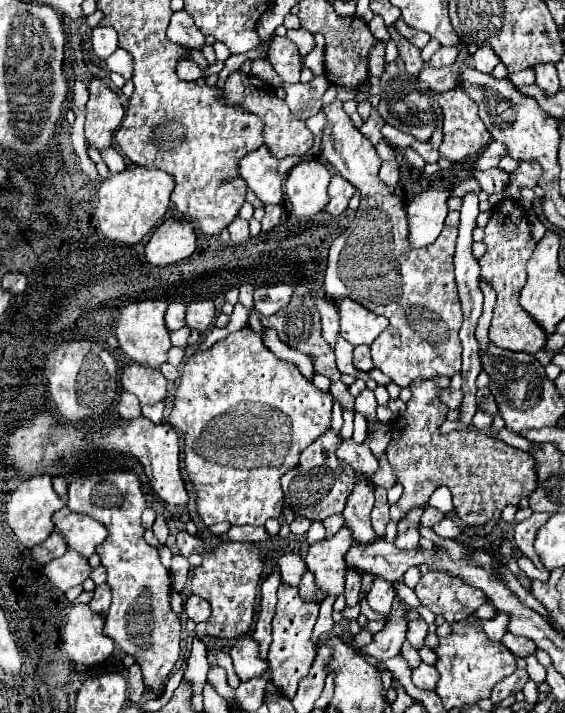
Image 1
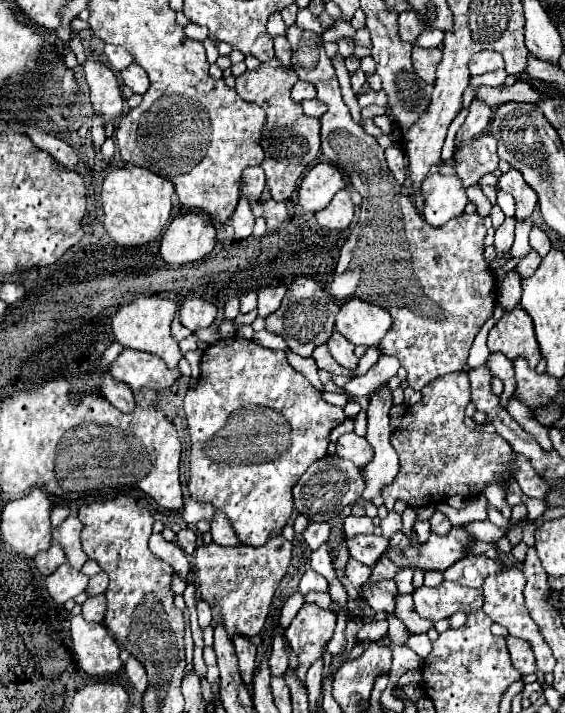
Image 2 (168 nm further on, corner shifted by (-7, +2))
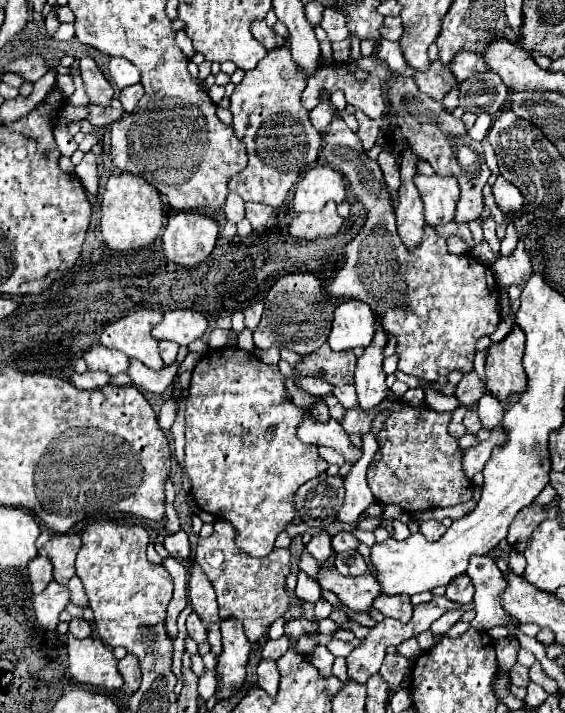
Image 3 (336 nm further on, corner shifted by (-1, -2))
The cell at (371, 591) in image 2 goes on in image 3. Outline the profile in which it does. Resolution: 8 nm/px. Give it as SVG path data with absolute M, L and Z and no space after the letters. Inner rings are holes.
M321 565L319 585L337 593L341 603L353 611L369 611L375 597L379 597L379 581L371 573L361 577L345 577L335 569L325 569Z

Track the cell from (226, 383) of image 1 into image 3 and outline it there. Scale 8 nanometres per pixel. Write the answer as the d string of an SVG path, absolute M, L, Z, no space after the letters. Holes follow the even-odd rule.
M239 347L213 349L201 357L193 369L189 401L187 401L187 429L185 429L185 467L183 473L191 481L191 497L203 509L217 519L229 521L235 527L235 543L243 553L251 557L265 557L273 551L275 537L297 515L293 507L293 495L301 483L327 471L329 463L317 453L315 445L307 445L297 437L303 415L317 419L331 419L327 403L321 399L307 409L297 407L287 399L285 377L277 365L259 361L253 353Z

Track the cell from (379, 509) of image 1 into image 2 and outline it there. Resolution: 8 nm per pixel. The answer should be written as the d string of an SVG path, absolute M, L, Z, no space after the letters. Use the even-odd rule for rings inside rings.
M463 371L449 373L421 389L423 399L406 408L401 427L392 432L391 445L399 455L399 473L389 487L383 489L385 507L389 515L381 521L383 535L389 539L401 529L401 517L393 511L395 501L405 501L409 507L419 509L439 503L447 497L461 495L475 499L483 489L497 481L497 469L507 467L513 459L513 449L501 435L489 431L473 431L463 423L465 407L471 401L469 377Z

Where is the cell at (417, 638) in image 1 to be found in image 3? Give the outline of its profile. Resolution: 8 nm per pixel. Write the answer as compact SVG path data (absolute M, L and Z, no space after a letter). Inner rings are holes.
M379 595L373 601L373 607L377 611L381 611L385 617L393 617L401 623L409 623L411 613L413 613L413 605L409 601L409 595Z

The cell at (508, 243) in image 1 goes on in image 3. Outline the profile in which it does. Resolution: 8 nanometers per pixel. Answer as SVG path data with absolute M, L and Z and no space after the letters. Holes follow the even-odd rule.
M513 325L505 339L493 343L487 349L485 373L487 389L507 401L511 393L521 393L527 389L527 375L523 375L523 331Z

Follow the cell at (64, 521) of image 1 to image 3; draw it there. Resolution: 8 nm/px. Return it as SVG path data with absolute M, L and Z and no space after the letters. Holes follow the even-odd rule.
M67 533L67 535L53 535L43 551L53 563L53 579L59 583L67 583L75 575L75 557L81 547L81 535L79 533Z

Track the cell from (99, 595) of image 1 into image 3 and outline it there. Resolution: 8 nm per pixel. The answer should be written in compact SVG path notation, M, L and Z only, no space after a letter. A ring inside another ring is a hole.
M71 619L71 623L69 623L69 631L75 635L75 637L79 637L79 639L83 639L83 637L87 637L87 635L91 635L91 623L87 621L87 619Z

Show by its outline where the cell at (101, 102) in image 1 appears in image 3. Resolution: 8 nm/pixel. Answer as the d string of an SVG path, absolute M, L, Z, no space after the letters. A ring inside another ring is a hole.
M91 57L81 59L81 77L83 77L85 91L89 95L89 101L99 107L109 107L111 97L113 97L113 87L103 77L103 73L99 71L99 67L95 65L95 61Z

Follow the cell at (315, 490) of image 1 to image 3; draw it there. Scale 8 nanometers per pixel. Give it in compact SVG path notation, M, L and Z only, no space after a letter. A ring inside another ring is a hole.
M317 475L303 483L295 493L295 509L303 523L311 527L327 527L337 519L343 507L345 485L341 475Z

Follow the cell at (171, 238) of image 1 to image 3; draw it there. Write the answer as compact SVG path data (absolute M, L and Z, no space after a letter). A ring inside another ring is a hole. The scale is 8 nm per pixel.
M177 213L163 231L163 251L167 261L193 267L209 257L215 247L219 227L211 215Z

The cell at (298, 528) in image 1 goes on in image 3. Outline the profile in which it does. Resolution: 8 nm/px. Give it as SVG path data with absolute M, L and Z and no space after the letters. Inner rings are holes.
M323 531L323 533L315 535L315 537L311 537L311 541L305 547L319 563L323 563L331 555L331 537Z

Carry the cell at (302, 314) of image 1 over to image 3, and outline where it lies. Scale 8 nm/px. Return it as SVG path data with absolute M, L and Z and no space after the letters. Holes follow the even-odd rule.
M289 273L281 277L265 297L263 319L259 327L253 331L255 347L257 349L279 347L291 349L299 355L309 355L321 343L327 341L333 323L333 309L335 305L323 293L319 279L315 279L311 273ZM299 319L305 319L303 325L299 325Z

